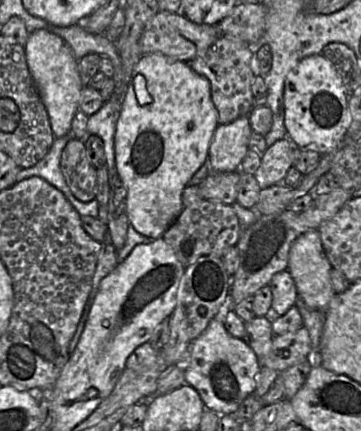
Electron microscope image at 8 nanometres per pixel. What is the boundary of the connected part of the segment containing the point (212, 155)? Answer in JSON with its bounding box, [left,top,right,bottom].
[209,116,251,172]

